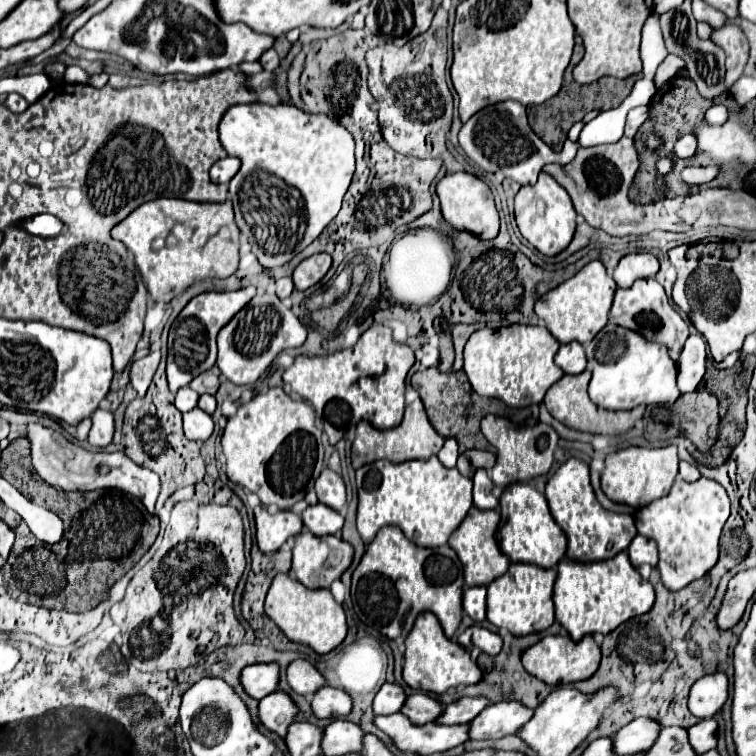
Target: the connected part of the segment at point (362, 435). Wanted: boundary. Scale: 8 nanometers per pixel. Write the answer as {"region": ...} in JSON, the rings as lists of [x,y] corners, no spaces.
{"region":[[[417,399],[405,407],[403,421],[393,429],[375,429],[371,423],[361,421],[357,425],[357,437],[351,445],[351,465],[355,469],[359,469],[377,459],[387,459],[391,463],[403,463],[409,459],[429,459],[431,455],[439,453],[443,443],[445,443],[445,439],[431,427],[421,399]]]}

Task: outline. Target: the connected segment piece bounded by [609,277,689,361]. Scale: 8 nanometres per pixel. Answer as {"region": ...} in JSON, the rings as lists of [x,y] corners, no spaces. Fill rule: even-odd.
{"region":[[[655,277],[639,279],[629,289],[617,289],[615,291],[615,301],[613,301],[613,307],[611,307],[611,315],[609,315],[609,323],[615,323],[615,325],[631,329],[631,331],[637,331],[647,341],[665,345],[667,351],[669,351],[669,357],[673,357],[673,361],[679,359],[679,353],[681,353],[681,349],[683,349],[683,345],[689,337],[687,323],[671,307],[663,285],[659,285],[655,281]]]}

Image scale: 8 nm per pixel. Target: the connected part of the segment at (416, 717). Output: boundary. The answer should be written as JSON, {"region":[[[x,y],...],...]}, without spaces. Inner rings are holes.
{"region":[[[415,693],[405,699],[399,713],[409,717],[409,721],[415,725],[425,725],[425,723],[433,723],[433,719],[439,717],[439,709],[441,705],[435,699],[431,699],[425,693]]]}

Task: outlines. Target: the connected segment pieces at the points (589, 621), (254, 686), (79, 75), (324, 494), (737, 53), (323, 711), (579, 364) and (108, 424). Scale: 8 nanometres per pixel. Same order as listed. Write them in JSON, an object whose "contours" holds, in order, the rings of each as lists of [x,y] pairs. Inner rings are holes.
{"contours":[[[[619,553],[607,561],[577,563],[563,559],[553,589],[555,619],[569,631],[573,641],[593,633],[611,633],[631,617],[643,615],[653,607],[655,591],[649,581],[643,581],[637,569],[627,561],[627,553]]],[[[247,665],[241,671],[239,681],[247,695],[259,699],[265,697],[267,693],[277,691],[277,675],[279,675],[279,665]]],[[[70,66],[65,72],[65,81],[68,83],[87,84],[89,74],[77,66]]],[[[323,469],[323,473],[315,481],[315,491],[317,491],[319,503],[335,511],[341,511],[341,507],[345,505],[345,483],[341,475],[337,475],[331,469]]],[[[727,25],[727,27],[721,27],[717,29],[711,39],[725,49],[725,55],[727,55],[727,61],[725,61],[725,67],[727,67],[727,73],[725,73],[725,85],[727,89],[731,89],[735,81],[743,75],[744,67],[747,63],[747,41],[745,41],[745,35],[741,33],[739,27],[735,25]]],[[[325,685],[315,691],[311,699],[311,709],[313,715],[319,719],[345,717],[351,711],[351,697],[347,697],[347,693],[343,693],[341,689],[333,689]]],[[[577,341],[565,343],[565,345],[559,347],[559,351],[555,355],[555,363],[563,369],[563,373],[571,373],[571,375],[583,373],[585,365],[587,365],[585,349]]],[[[97,409],[91,415],[91,431],[89,431],[89,443],[93,447],[107,447],[113,439],[113,413]]]]}

